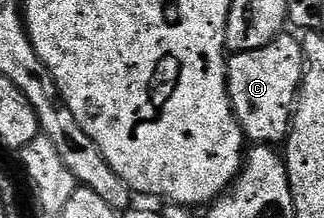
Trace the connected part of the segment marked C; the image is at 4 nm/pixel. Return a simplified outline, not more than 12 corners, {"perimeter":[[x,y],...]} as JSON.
{"perimeter":[[280,34],[231,54],[227,95],[248,143],[291,132],[305,55]]}

